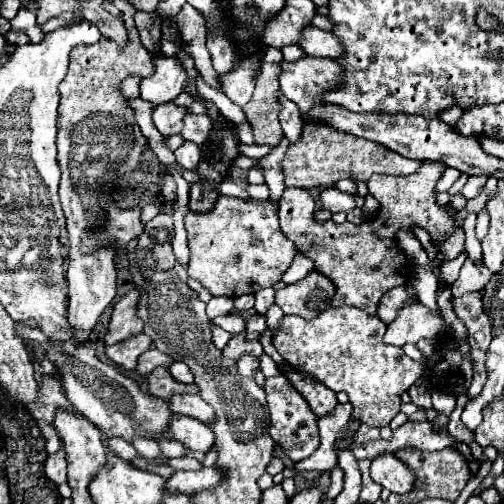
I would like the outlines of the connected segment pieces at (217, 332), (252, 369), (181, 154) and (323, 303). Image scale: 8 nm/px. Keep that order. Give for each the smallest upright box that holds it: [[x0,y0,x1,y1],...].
[[211,323,231,349],[237,355,259,379],[175,141,201,171],[275,269,335,317]]

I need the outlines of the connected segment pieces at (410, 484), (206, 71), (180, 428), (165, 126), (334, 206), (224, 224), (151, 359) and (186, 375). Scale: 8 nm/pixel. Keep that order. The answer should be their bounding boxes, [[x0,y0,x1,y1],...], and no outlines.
[[371,453,417,495],[177,3,219,89],[169,415,215,453],[153,101,189,135],[319,187,355,213],[185,195,295,297],[137,347,173,375],[169,361,193,383]]

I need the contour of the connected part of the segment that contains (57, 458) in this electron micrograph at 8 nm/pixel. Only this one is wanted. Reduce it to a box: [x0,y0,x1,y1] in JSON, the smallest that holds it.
[45,449,67,485]

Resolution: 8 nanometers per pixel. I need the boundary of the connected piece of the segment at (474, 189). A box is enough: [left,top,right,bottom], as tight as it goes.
[460,175,487,199]

